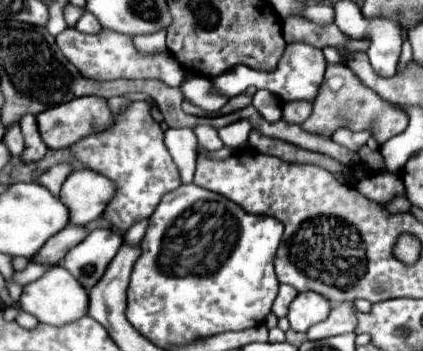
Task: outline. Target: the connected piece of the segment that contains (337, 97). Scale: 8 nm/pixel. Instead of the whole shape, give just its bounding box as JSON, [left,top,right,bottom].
[301,63,407,143]

